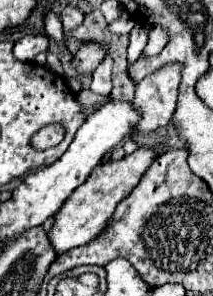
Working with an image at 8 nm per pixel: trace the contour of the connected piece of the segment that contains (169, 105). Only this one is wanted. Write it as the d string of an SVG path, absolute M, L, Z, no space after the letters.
M165 65L161 73L153 73L137 83L131 103L137 107L141 119L137 121L133 135L153 133L171 121L175 113L179 81L181 77L177 77L177 69L173 69L173 65Z

